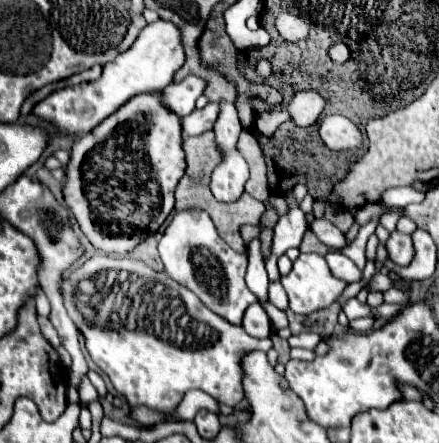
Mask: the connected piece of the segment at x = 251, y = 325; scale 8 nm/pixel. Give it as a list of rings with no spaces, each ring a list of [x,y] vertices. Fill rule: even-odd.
[[[250,305],[250,307],[246,309],[242,327],[244,327],[246,333],[250,333],[252,337],[258,337],[258,339],[270,337],[270,319],[268,319],[266,311],[262,309],[262,305]]]

